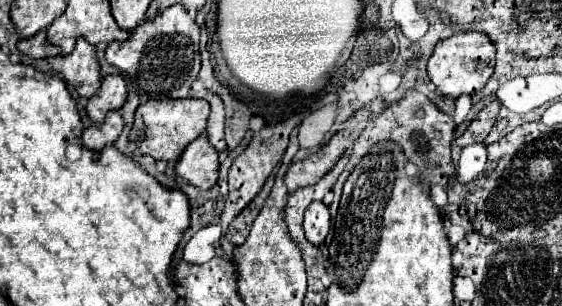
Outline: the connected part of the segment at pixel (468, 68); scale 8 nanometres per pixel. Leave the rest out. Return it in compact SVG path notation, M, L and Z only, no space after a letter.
M464 32L450 38L444 38L436 44L430 60L428 60L428 76L436 84L436 90L444 98L458 98L462 94L474 96L486 86L488 78L494 72L494 54L496 48L490 38L482 32Z

